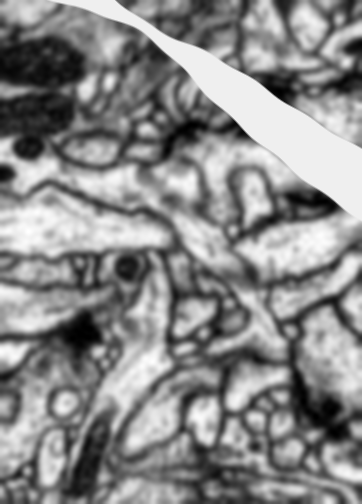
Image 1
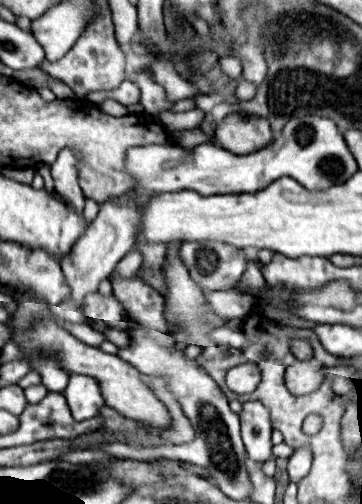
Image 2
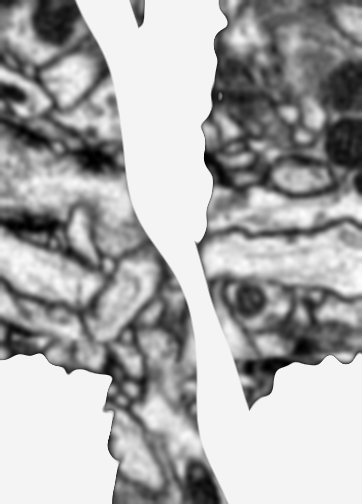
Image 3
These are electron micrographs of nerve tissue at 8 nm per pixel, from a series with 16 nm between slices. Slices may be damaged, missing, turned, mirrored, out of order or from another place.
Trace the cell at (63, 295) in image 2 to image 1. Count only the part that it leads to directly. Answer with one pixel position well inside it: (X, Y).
(288, 300)

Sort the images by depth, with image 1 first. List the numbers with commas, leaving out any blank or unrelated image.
1, 3, 2

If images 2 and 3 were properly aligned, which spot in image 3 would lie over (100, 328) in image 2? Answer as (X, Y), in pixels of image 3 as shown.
(118, 379)

